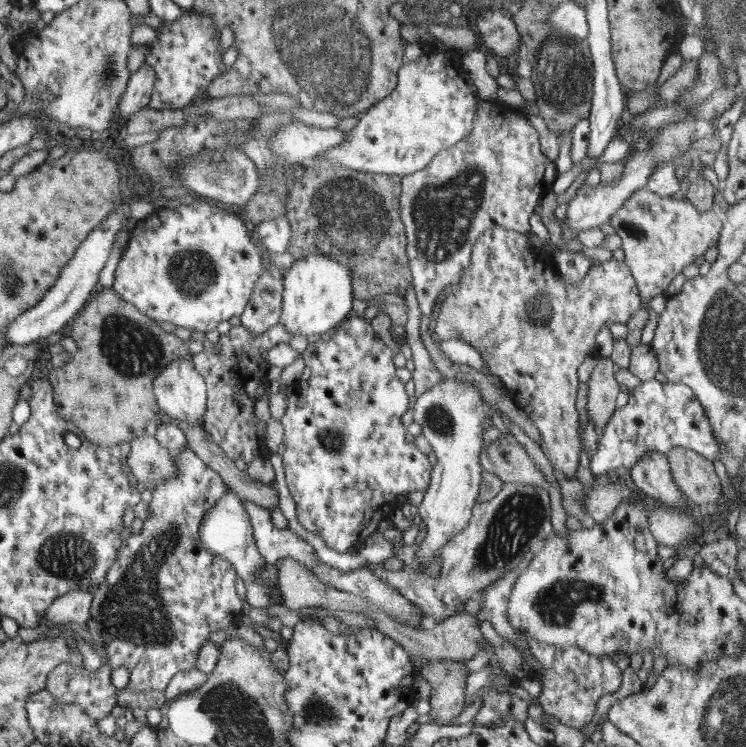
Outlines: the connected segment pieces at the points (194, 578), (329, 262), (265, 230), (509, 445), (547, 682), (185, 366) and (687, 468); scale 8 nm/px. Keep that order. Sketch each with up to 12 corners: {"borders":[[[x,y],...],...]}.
{"borders":[[[191,449],[154,489],[84,628],[107,664],[45,688],[97,721],[129,670],[167,689],[242,610],[234,565],[203,548],[231,489]],[[316,253],[284,273],[279,322],[329,334],[353,314],[353,272]],[[286,215],[255,227],[261,245],[276,254],[288,251]],[[511,434],[480,456],[504,483],[549,489],[542,472]],[[522,633],[543,714],[582,729],[623,671],[610,656]],[[174,359],[154,379],[168,420],[198,423],[208,383],[190,359]],[[683,447],[666,456],[676,485],[712,506],[725,484],[713,462]]]}

